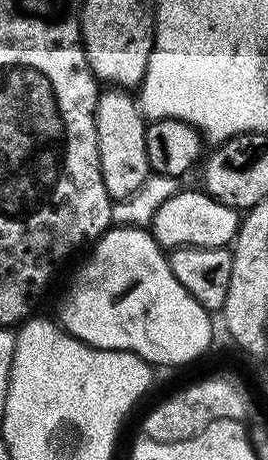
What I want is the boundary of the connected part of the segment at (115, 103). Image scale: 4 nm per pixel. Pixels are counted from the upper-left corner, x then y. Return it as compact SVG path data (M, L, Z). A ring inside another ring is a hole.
M123 89L104 90L99 96L95 114L101 177L112 201L133 197L133 193L137 193L141 185L145 185L148 175L152 174L145 157L145 115L141 107L139 112L138 105L127 95L130 94Z

